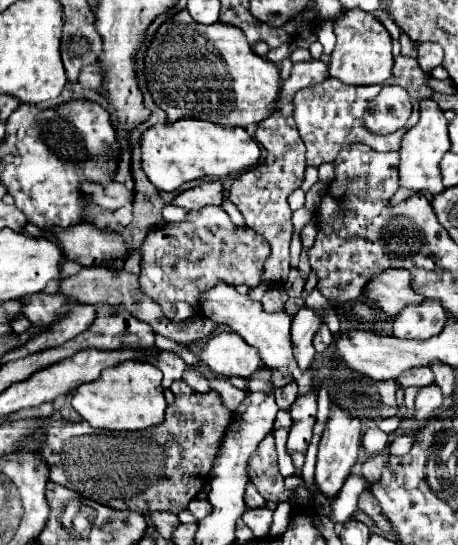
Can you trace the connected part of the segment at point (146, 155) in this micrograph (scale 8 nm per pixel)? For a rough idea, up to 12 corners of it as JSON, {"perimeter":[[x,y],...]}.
{"perimeter":[[200,119],[140,137],[142,169],[162,191],[242,173],[260,161],[242,127]]}

